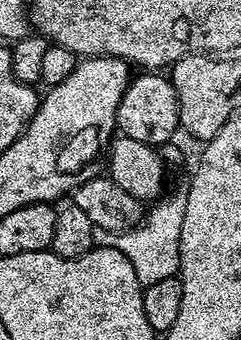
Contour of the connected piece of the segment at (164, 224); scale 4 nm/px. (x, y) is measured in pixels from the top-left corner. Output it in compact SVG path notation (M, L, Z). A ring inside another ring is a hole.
M184 197L169 198L158 206L150 205L142 221L132 228L126 228L120 234L111 234L108 230L94 229L93 241L99 246L113 246L127 260L131 260L131 268L135 268L135 276L139 276L139 284L144 288L156 284L159 280L178 277L179 236L183 228L185 215Z

